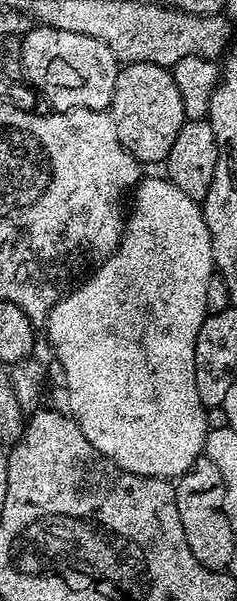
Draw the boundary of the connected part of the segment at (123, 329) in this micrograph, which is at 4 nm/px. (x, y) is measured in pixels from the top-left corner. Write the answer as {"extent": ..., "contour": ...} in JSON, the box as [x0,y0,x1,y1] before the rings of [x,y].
{"extent":[45,176,216,479],"contour":[[[144,176],[133,190],[135,202],[130,202],[129,216],[123,226],[123,234],[119,237],[119,245],[114,253],[98,266],[86,279],[80,280],[70,291],[64,292],[59,302],[49,311],[45,328],[51,345],[55,348],[53,357],[59,360],[65,367],[68,380],[65,388],[67,394],[66,408],[70,416],[81,427],[85,439],[101,451],[117,467],[121,467],[130,473],[145,475],[146,477],[165,477],[178,479],[204,452],[207,444],[207,410],[204,409],[200,397],[197,395],[197,375],[195,374],[195,344],[197,343],[197,331],[201,331],[203,318],[208,311],[205,307],[205,290],[209,287],[209,279],[216,272],[213,259],[213,243],[211,232],[203,218],[200,202],[189,199],[181,187],[167,180],[166,176]]]}

